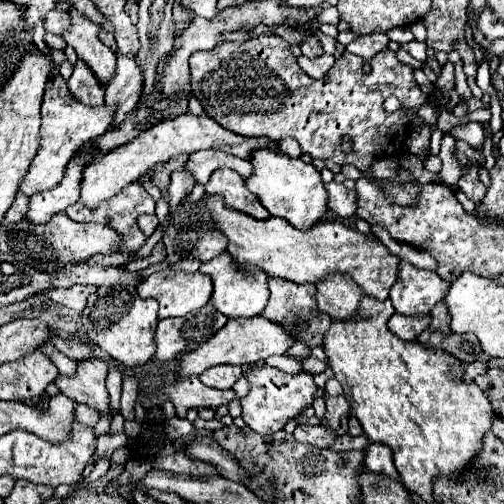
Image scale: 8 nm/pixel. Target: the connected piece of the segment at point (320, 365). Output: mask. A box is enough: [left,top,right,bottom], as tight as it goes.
[302,356,326,374]

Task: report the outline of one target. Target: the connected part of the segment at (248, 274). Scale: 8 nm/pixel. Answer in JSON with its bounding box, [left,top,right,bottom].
[200,252,270,318]

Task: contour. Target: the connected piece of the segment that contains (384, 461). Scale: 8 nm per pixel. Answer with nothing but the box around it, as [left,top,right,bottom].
[364,444,398,478]

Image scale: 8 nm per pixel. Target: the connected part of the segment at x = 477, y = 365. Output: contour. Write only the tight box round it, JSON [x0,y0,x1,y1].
[462,360,488,382]

